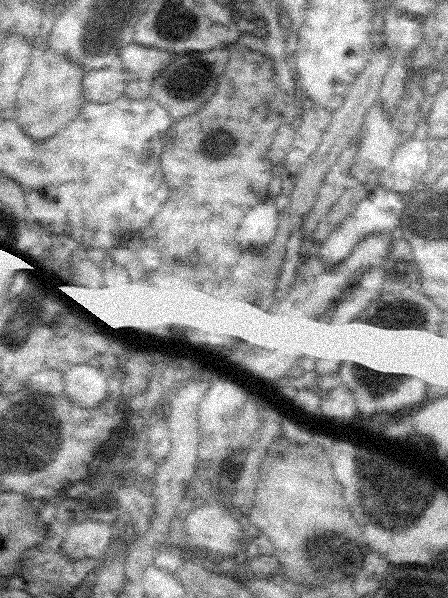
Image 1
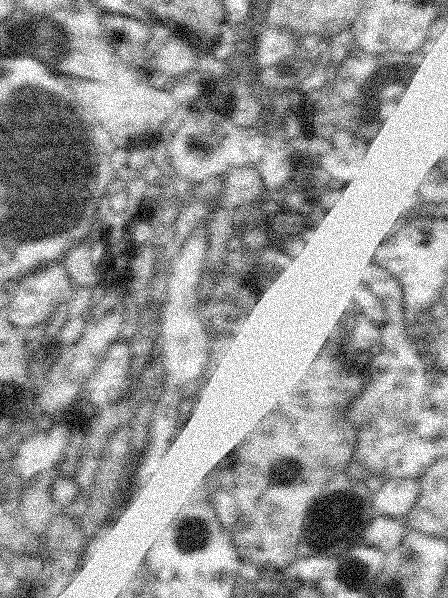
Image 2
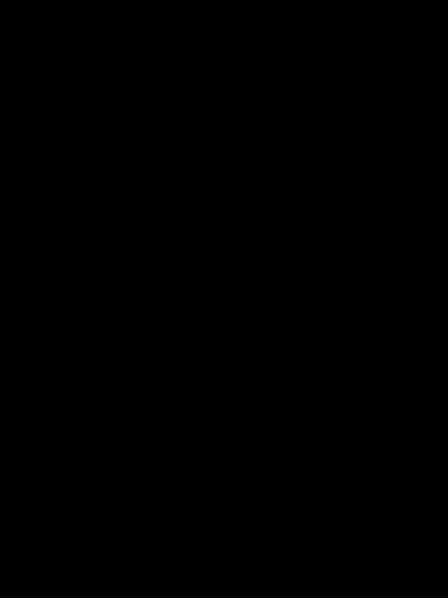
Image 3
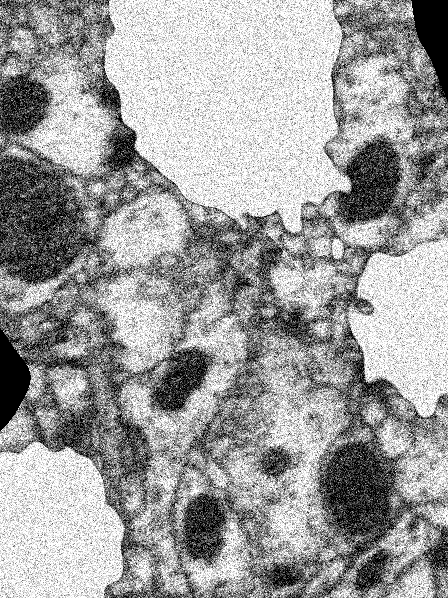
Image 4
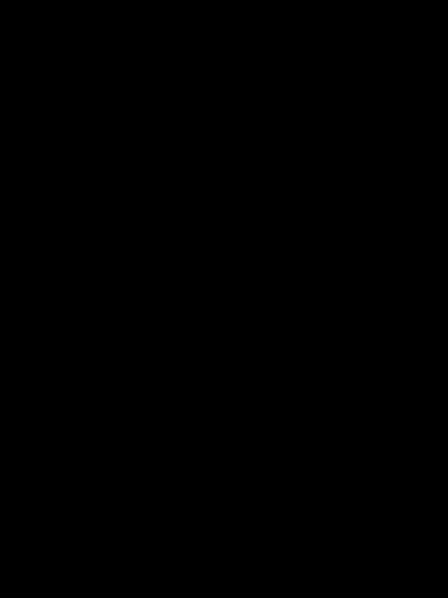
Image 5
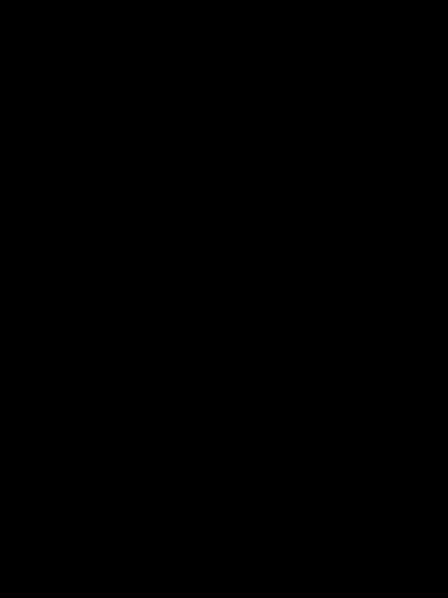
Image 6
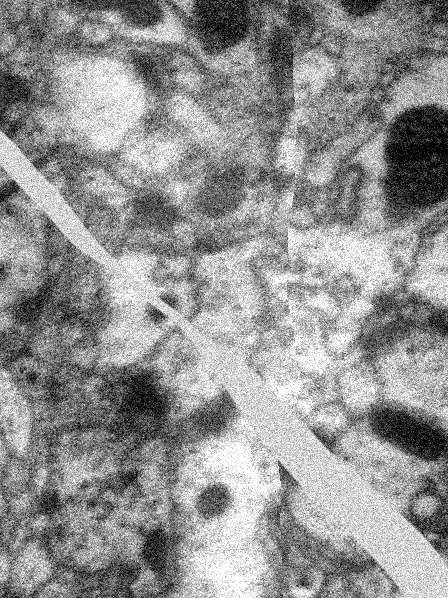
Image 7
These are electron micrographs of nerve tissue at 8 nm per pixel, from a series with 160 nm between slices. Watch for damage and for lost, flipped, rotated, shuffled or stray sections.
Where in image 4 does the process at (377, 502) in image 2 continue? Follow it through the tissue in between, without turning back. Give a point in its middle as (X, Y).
(394, 436)

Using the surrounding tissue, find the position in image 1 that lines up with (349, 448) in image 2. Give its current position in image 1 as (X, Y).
(161, 153)

